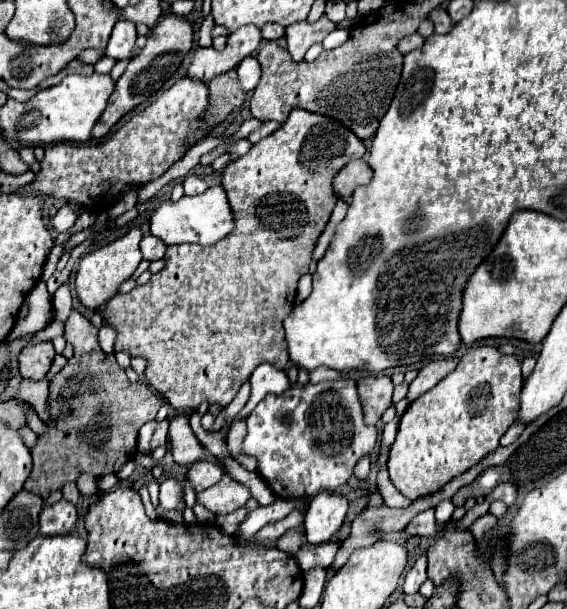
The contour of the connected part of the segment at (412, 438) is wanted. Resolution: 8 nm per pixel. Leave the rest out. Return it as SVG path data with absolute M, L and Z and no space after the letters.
M493 346L471 348L457 364L457 368L443 378L437 386L425 392L421 398L411 402L405 416L399 422L399 432L395 444L389 454L389 476L393 486L407 498L417 500L421 496L429 496L439 492L449 480L463 474L487 454L491 454L501 436L515 422L519 410L519 394L521 394L523 378L521 378L521 362L515 356L503 356Z

